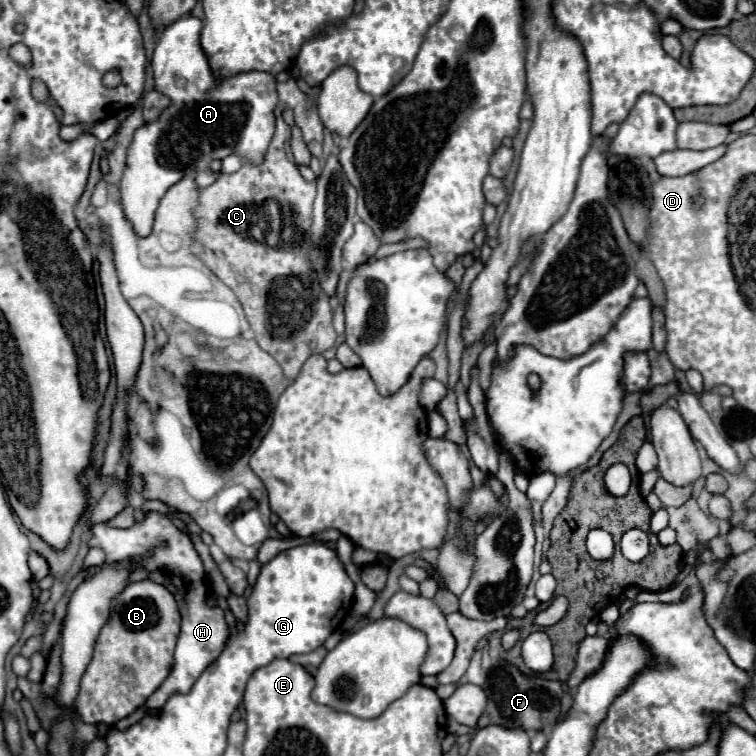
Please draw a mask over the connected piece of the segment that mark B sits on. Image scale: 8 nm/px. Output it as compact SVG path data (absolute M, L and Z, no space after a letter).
M148 579L126 585L122 593L112 599L110 617L96 639L94 655L80 679L80 693L72 711L84 723L114 725L116 721L128 717L168 677L174 663L178 633L178 605L164 585Z

